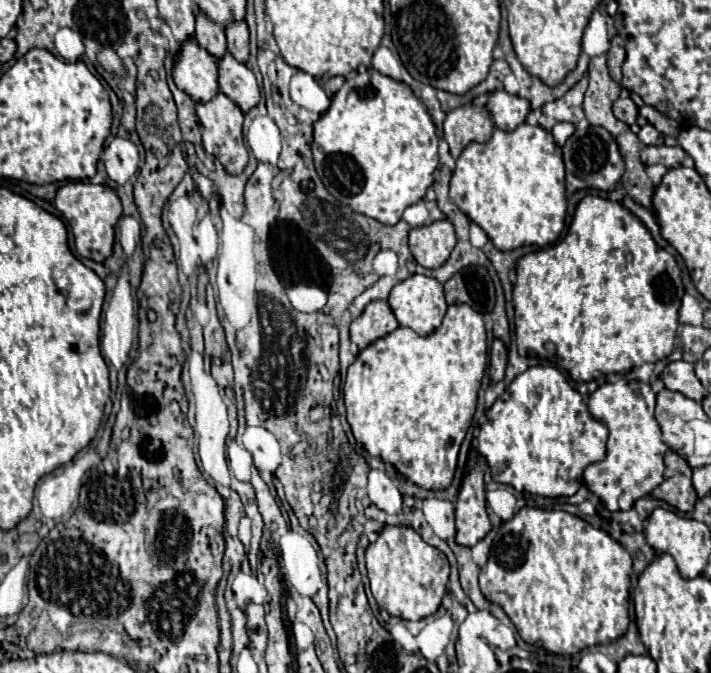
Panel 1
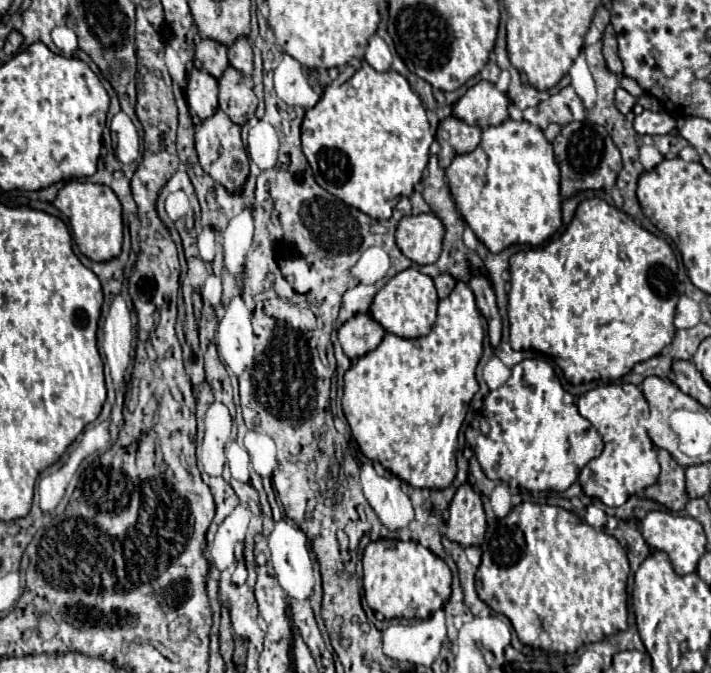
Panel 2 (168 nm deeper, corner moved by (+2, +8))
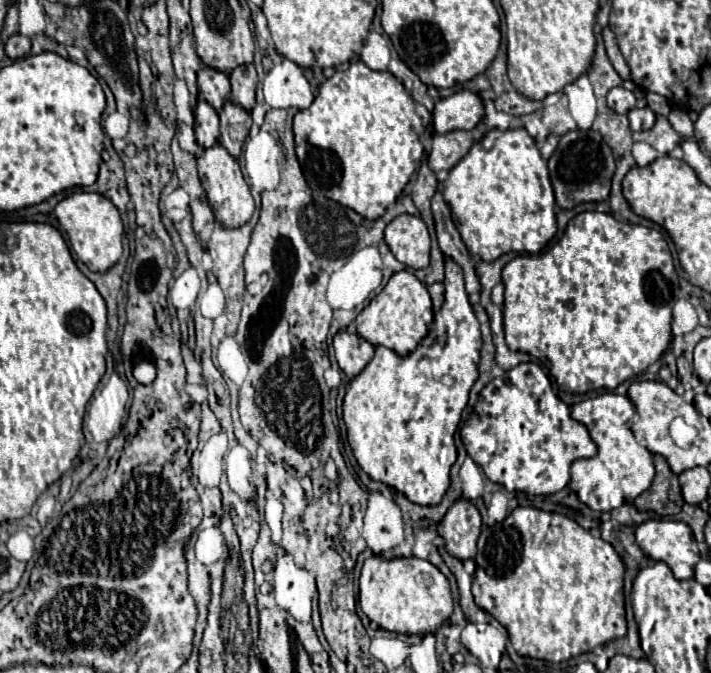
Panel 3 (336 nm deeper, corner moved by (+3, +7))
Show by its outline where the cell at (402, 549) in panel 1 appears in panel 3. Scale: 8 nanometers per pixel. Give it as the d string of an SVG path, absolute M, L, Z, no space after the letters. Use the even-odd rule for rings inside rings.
M367 558L359 578L359 606L379 628L397 634L433 634L453 614L447 578L421 558Z

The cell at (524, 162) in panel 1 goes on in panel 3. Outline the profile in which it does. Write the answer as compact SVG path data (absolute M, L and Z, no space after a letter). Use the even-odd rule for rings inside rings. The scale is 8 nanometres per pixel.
M489 130L485 140L479 140L471 150L449 170L443 182L443 198L453 212L453 220L461 232L461 238L469 254L479 256L483 262L493 262L507 252L537 254L557 232L555 220L555 196L549 182L547 162L541 158L535 140L523 130Z

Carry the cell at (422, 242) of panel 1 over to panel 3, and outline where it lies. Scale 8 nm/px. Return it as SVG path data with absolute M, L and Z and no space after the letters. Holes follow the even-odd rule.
M401 214L393 218L385 228L385 242L393 256L409 268L417 270L429 264L431 238L419 216Z

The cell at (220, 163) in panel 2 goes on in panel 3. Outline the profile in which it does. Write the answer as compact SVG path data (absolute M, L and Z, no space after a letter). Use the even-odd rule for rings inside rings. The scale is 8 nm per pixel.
M217 142L213 148L201 152L201 156L197 158L197 168L199 168L199 180L207 192L207 200L217 222L225 228L241 228L243 224L247 224L253 216L255 204L237 160L233 160L233 156L229 156L229 152Z

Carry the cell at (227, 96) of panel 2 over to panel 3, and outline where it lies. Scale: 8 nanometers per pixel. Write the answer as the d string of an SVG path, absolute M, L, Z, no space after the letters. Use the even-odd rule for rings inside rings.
M227 102L219 118L221 118L221 144L235 160L239 160L241 146L251 128L251 116L241 106Z

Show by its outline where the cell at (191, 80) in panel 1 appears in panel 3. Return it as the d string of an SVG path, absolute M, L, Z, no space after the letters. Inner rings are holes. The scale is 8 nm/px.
M199 100L195 108L195 136L197 144L203 148L211 148L219 140L219 116L205 100Z

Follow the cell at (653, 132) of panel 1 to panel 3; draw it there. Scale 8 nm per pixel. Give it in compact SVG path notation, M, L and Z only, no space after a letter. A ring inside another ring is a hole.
M633 108L628 114L629 124L631 124L631 130L642 131L649 130L653 126L653 120L655 120L655 114L651 108Z

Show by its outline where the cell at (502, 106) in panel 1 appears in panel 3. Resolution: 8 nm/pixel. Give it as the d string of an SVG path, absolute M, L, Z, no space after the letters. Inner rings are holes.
M471 90L455 92L439 100L433 108L433 134L445 134L451 130L473 130L481 120L483 104Z

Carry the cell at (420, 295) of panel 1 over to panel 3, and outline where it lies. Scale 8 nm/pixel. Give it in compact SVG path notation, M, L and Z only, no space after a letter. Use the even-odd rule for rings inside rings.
M401 270L395 272L389 278L387 286L369 302L369 306L361 310L361 314L355 318L355 328L357 334L363 340L371 342L373 346L385 346L399 356L407 356L417 348L419 340L427 334L431 322L433 322L433 308L425 284L421 284L411 272Z

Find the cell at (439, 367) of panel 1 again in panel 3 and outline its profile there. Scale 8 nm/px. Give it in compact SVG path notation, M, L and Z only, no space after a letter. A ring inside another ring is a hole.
M445 256L445 280L443 280L443 286L445 286L445 302L443 302L443 308L435 314L435 320L433 324L429 326L429 332L427 336L419 342L419 346L415 348L415 352L411 352L409 356L397 356L393 350L385 348L385 346L379 346L375 350L375 356L373 360L365 366L365 370L353 378L353 382L349 384L347 388L347 394L345 394L343 400L343 420L345 426L347 426L347 440L349 440L349 446L353 450L353 456L357 458L359 466L363 468L363 472L369 474L369 478L377 480L377 482L383 482L387 486L391 486L395 492L401 492L405 494L411 502L415 504L423 504L423 506L433 506L433 504L439 504L443 494L447 492L449 488L449 470L453 466L453 462L457 460L457 450L455 450L455 430L459 426L459 420L461 420L461 412L467 404L467 398L469 398L469 390L473 386L473 382L477 380L477 364L479 364L479 350L481 350L481 332L479 332L479 322L475 318L475 312L469 304L469 298L467 298L467 292L465 292L465 282L463 282L463 272L461 268L451 260L451 256Z

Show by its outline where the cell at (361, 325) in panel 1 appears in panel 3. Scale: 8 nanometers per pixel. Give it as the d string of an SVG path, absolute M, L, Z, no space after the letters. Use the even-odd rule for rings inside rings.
M341 330L335 336L335 358L347 378L355 378L373 358L375 346L357 336L355 332Z

